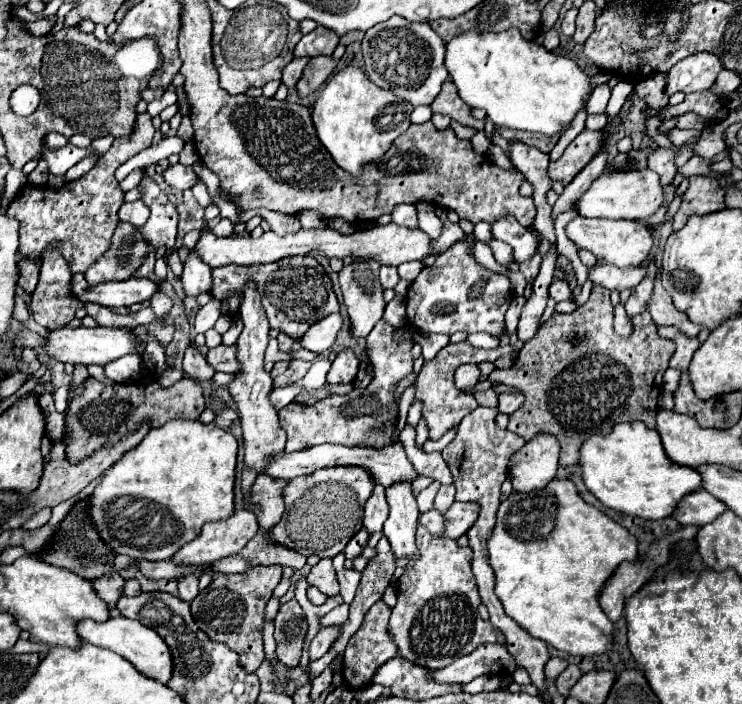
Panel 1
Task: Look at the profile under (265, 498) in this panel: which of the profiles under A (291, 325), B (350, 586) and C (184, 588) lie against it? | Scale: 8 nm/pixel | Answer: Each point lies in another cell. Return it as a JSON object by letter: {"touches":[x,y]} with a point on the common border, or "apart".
{"A":"apart","B":"apart","C":"apart"}

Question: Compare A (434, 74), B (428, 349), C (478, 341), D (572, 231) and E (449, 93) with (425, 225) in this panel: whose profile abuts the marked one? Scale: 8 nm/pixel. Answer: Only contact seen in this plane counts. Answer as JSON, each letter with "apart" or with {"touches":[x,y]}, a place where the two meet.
{"A":"apart","B":"apart","C":"apart","D":"apart","E":"apart"}

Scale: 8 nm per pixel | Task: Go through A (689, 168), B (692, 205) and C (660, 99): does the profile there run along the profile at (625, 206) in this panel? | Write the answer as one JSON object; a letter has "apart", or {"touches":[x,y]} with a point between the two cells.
{"A":"apart","B":"apart","C":"apart"}

